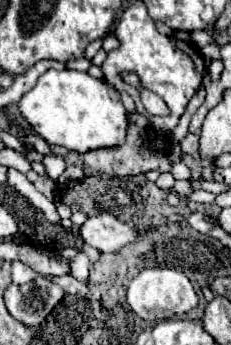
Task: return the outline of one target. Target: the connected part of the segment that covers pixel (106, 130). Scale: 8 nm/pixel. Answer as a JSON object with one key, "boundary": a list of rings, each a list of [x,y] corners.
{"boundary":[[[67,68],[47,70],[35,88],[21,98],[19,112],[47,144],[57,144],[81,154],[97,148],[121,146],[129,126],[129,114],[123,108],[121,94],[109,82]]]}

